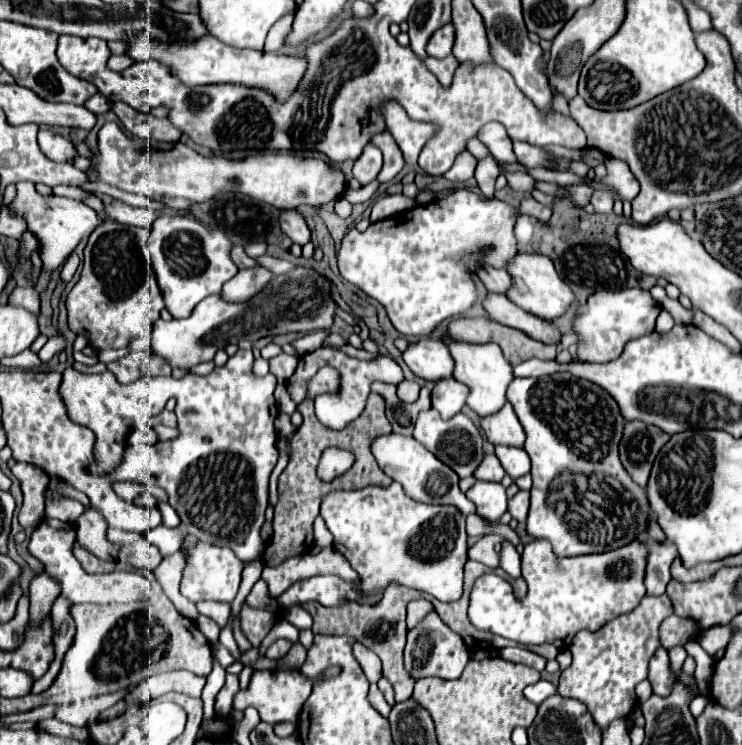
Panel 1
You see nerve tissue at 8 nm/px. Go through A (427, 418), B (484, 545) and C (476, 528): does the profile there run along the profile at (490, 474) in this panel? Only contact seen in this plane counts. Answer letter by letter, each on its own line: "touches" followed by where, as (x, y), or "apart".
A: touches (479, 464)
B: apart
C: apart

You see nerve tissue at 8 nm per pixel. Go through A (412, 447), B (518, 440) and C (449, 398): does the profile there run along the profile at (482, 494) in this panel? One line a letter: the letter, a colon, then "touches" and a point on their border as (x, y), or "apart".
A: touches (471, 501)
B: apart
C: apart

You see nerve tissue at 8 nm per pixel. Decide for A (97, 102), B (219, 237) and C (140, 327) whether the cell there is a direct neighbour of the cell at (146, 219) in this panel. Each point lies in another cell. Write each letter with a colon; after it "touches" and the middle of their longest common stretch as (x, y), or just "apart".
A: apart
B: touches (154, 221)
C: touches (127, 224)

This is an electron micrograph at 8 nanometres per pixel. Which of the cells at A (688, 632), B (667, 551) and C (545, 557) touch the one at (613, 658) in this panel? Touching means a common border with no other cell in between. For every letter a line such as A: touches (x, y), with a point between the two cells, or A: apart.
A: touches (660, 629)
B: touches (656, 595)
C: touches (607, 622)

